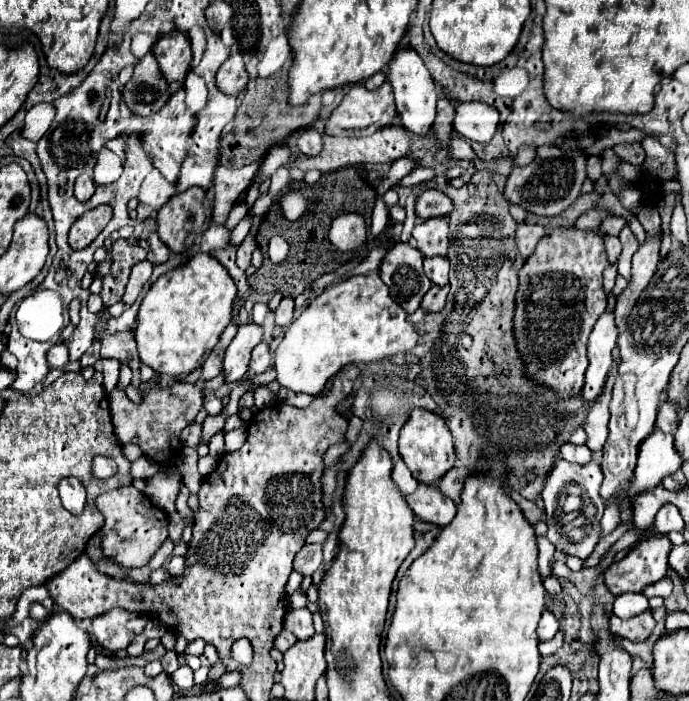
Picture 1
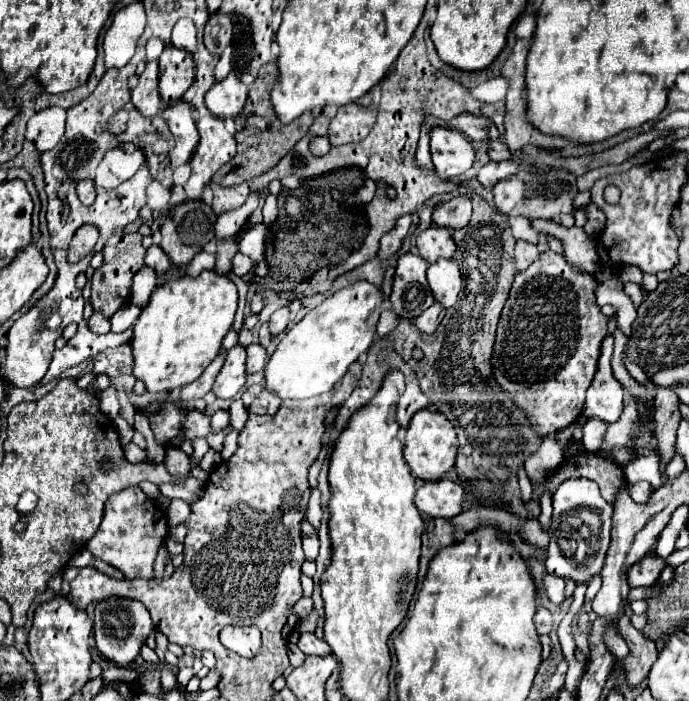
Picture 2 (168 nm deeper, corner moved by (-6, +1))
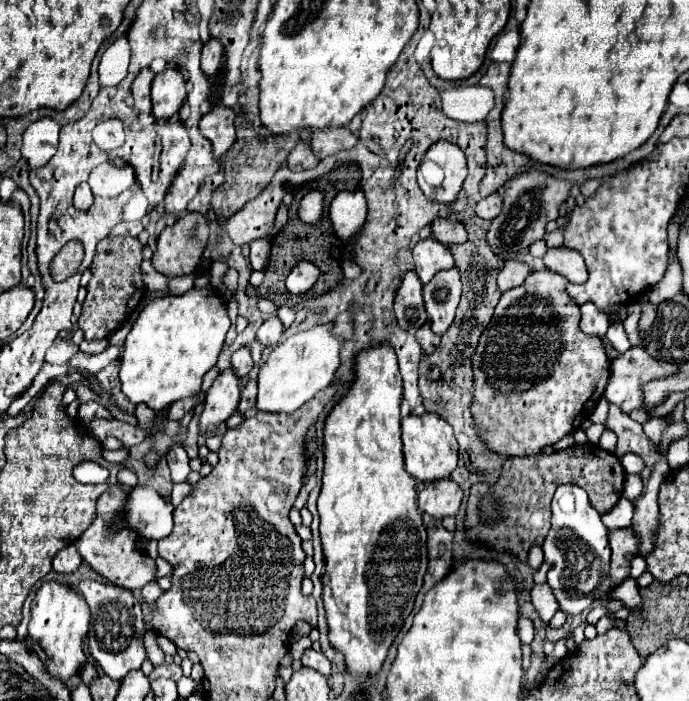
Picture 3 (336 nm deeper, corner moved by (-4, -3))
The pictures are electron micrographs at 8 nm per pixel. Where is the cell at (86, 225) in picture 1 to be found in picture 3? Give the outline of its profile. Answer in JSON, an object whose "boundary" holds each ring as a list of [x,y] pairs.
{"boundary":[[[68,242],[58,254],[56,260],[52,260],[50,270],[54,280],[66,280],[78,272],[78,266],[84,258],[84,248],[80,242]]]}

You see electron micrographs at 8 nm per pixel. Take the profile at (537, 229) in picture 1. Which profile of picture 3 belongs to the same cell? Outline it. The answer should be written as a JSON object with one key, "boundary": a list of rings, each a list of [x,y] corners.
{"boundary":[[[508,260],[504,264],[504,268],[500,270],[498,274],[498,288],[502,292],[506,292],[508,288],[514,288],[514,286],[520,286],[526,276],[530,274],[530,266],[522,260]]]}

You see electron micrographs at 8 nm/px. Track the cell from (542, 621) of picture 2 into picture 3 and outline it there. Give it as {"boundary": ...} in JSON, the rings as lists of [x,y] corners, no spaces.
{"boundary":[[[520,618],[518,620],[518,636],[522,640],[522,644],[530,644],[536,636],[536,628],[534,628],[534,622],[530,618]]]}

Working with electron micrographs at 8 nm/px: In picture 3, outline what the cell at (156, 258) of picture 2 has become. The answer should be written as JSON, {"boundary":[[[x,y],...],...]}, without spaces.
{"boundary":[[[150,260],[142,262],[142,278],[144,278],[144,286],[148,290],[166,290],[166,286],[168,286],[168,276],[156,272],[156,268],[152,268]]]}

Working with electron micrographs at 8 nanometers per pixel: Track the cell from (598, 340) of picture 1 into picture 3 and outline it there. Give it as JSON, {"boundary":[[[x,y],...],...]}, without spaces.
{"boundary":[[[602,398],[602,400],[600,400],[598,404],[596,404],[596,408],[594,408],[594,412],[592,412],[590,420],[592,420],[594,424],[606,424],[606,416],[608,416],[608,406],[610,406],[610,402]]]}

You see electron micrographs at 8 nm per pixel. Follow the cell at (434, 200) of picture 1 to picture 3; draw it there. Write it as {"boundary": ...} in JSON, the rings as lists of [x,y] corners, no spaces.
{"boundary":[[[440,218],[432,222],[432,236],[442,244],[462,244],[466,242],[466,228],[456,218]]]}

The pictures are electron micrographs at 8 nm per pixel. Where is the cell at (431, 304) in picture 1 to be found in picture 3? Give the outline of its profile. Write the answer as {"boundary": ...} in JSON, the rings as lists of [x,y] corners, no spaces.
{"boundary":[[[428,322],[422,324],[422,326],[418,328],[418,332],[416,332],[416,340],[418,340],[418,344],[422,346],[422,350],[428,352],[428,354],[434,352],[436,346],[440,344],[440,336],[436,336],[436,334],[432,332],[432,328],[430,328]]]}

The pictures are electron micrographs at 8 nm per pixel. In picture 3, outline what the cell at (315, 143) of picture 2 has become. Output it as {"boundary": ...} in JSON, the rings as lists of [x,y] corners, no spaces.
{"boundary":[[[298,142],[296,148],[290,152],[286,164],[292,170],[304,170],[304,168],[312,168],[320,162],[320,158],[316,158],[316,154],[312,152],[312,148],[306,142]]]}

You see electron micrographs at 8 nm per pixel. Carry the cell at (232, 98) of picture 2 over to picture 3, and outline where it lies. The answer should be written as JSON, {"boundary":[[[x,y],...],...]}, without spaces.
{"boundary":[[[216,104],[200,120],[200,132],[212,142],[216,158],[220,158],[236,140],[234,118],[236,118],[236,112],[232,108],[224,104]]]}

